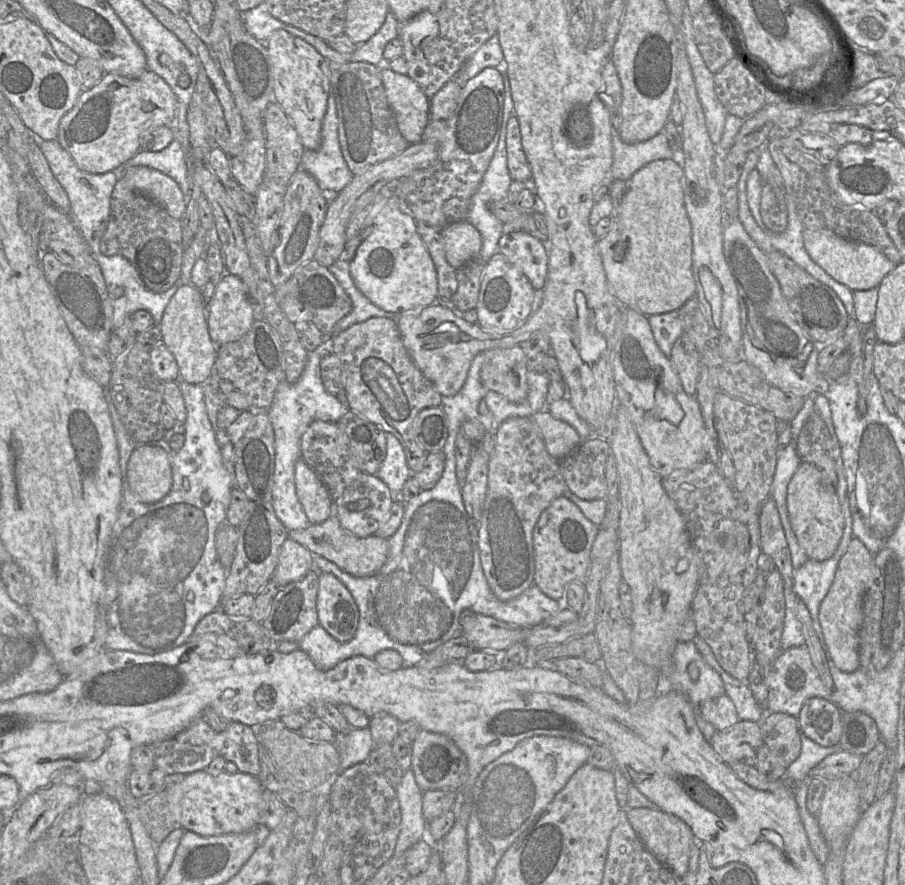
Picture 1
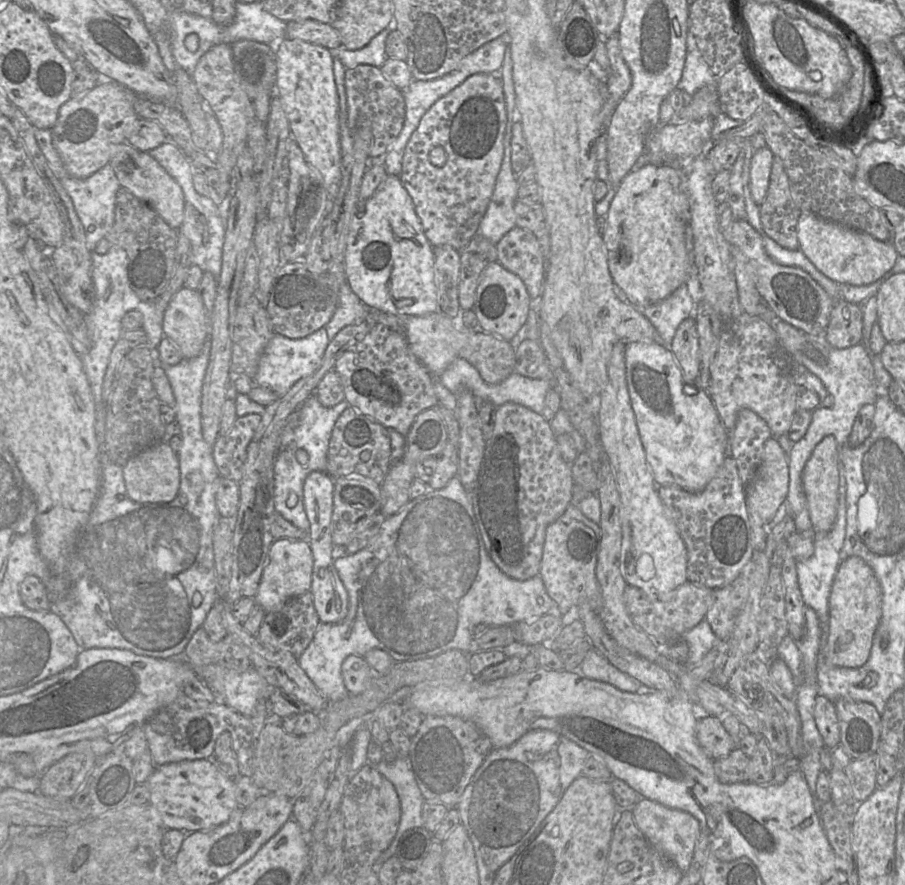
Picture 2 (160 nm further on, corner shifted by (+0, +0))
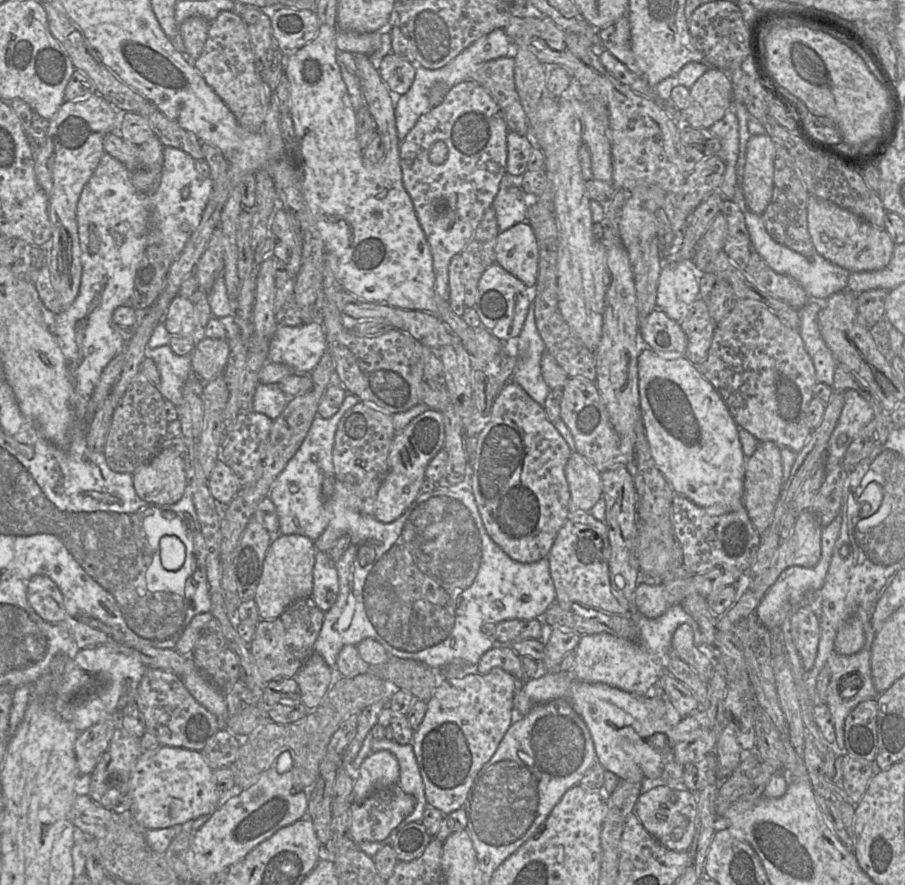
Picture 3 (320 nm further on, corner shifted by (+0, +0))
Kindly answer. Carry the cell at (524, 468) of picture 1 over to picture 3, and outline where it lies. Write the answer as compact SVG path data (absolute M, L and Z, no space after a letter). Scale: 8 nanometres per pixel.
M509 381L494 400L490 421L477 436L476 447L470 458L468 487L473 493L487 534L512 560L527 564L537 562L548 556L558 531L569 516L570 491L565 476L565 467L571 454L572 451L567 442L555 428L554 424L548 420L544 407L535 402L519 384Z

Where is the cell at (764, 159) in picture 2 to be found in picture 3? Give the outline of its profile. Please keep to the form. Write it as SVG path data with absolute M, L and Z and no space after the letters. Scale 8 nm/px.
M751 135L746 146L743 193L749 209L762 215L773 194L775 143L768 135Z

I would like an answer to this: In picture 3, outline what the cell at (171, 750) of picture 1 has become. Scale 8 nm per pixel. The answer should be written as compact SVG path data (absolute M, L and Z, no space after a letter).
M146 668L137 688L136 705L142 713L146 731L153 734L161 745L201 751L219 730L217 717L198 703L177 675L155 668Z

